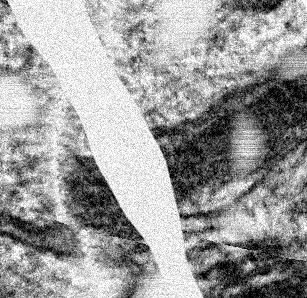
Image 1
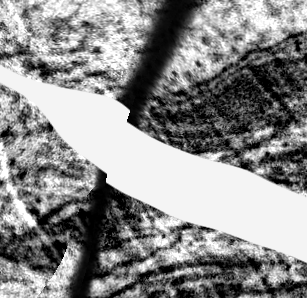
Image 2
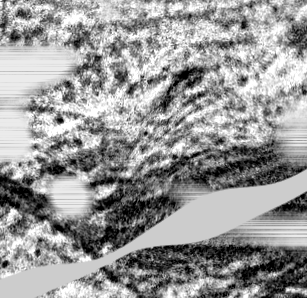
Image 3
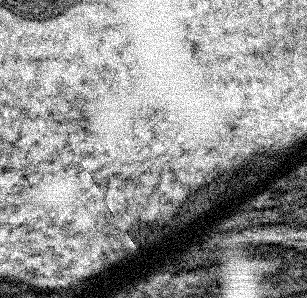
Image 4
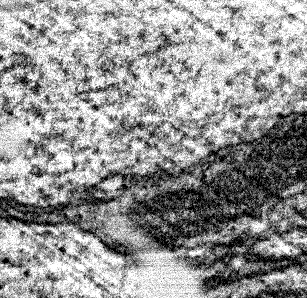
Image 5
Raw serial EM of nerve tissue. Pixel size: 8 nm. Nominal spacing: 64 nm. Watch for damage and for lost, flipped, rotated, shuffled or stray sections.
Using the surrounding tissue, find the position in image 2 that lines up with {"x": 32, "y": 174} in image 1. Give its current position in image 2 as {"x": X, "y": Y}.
{"x": 23, "y": 187}

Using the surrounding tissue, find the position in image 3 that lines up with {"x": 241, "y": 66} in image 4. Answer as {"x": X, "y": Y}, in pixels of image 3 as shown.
{"x": 282, "y": 43}

